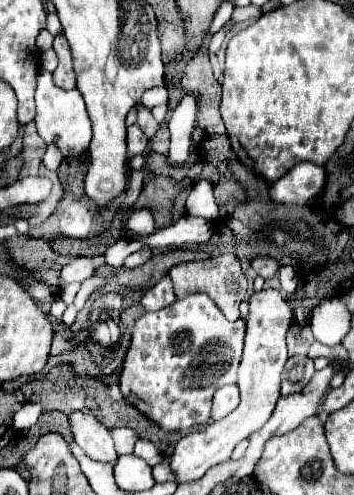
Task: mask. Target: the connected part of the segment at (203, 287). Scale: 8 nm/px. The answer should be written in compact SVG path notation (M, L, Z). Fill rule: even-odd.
M218 255L212 259L204 259L204 261L188 261L188 263L180 263L176 267L170 269L170 279L174 283L174 293L178 299L186 297L188 293L206 293L212 297L212 301L218 305L218 309L226 315L226 319L236 321L240 317L238 305L246 299L246 277L242 273L240 261L236 259L236 255Z

